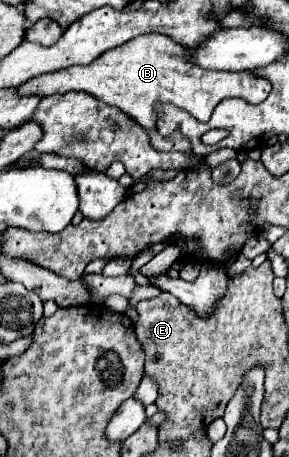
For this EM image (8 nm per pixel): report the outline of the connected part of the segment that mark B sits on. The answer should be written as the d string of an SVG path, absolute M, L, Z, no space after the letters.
M139 36L135 40L129 40L127 44L119 48L111 48L109 52L103 52L97 60L93 60L87 66L71 66L67 70L59 70L55 74L43 74L37 76L17 88L19 96L51 96L51 94L65 94L65 92L87 92L95 96L97 100L117 106L125 114L137 120L151 135L150 143L158 151L179 151L188 156L193 156L190 143L185 137L172 137L164 139L158 137L155 127L155 102L169 102L169 104L181 104L183 96L183 110L187 110L192 116L201 122L207 122L212 115L215 106L229 96L241 96L247 102L263 102L267 94L271 92L271 84L263 78L255 78L251 72L207 72L203 68L195 68L195 64L187 64L183 60L183 48L181 44L175 44L173 40L167 40L167 36Z

